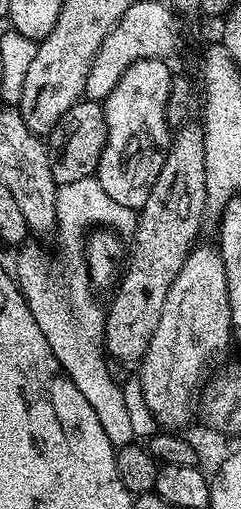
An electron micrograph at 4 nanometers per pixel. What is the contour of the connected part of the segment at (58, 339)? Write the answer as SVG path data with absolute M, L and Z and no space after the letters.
M94 177L60 184L57 188L55 213L55 236L61 252L57 259L49 260L48 253L39 244L33 243L37 241L26 242L18 250L22 251L17 255L17 285L39 329L43 329L47 345L51 345L51 353L55 353L61 370L67 377L71 377L71 381L75 381L75 389L87 397L91 409L95 409L95 417L99 417L99 425L103 425L103 433L107 433L114 448L123 447L126 443L134 442L135 438L122 384L113 380L111 373L107 373L107 355L102 344L106 308L102 305L100 307L93 296L95 288L89 282L89 271L85 268L83 236L94 229L108 229L121 237L132 236L137 227L138 212L132 207L111 201L111 197L103 193L103 185L99 185Z

